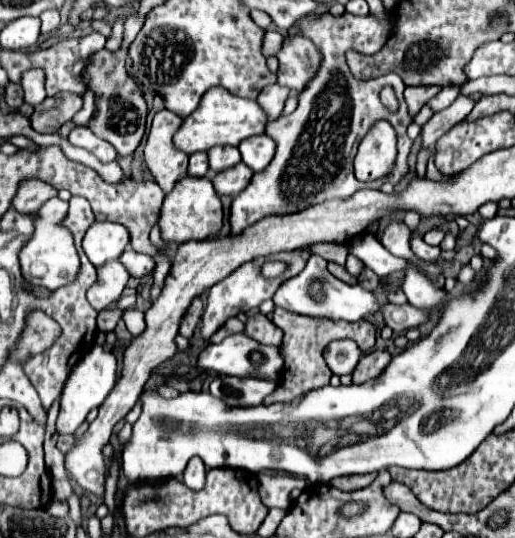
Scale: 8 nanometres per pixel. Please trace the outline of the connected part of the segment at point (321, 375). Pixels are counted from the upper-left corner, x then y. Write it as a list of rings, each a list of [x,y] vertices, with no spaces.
[[[275,309],[273,311],[273,323],[283,329],[283,343],[281,343],[281,357],[283,357],[283,373],[279,379],[279,385],[271,397],[267,397],[263,403],[271,405],[277,401],[293,401],[295,397],[329,385],[329,367],[323,359],[323,349],[335,341],[335,339],[352,339],[357,343],[363,353],[369,353],[375,345],[375,327],[369,321],[357,321],[357,323],[347,323],[347,321],[323,321],[323,319],[313,319],[313,317],[303,317],[291,311]]]

